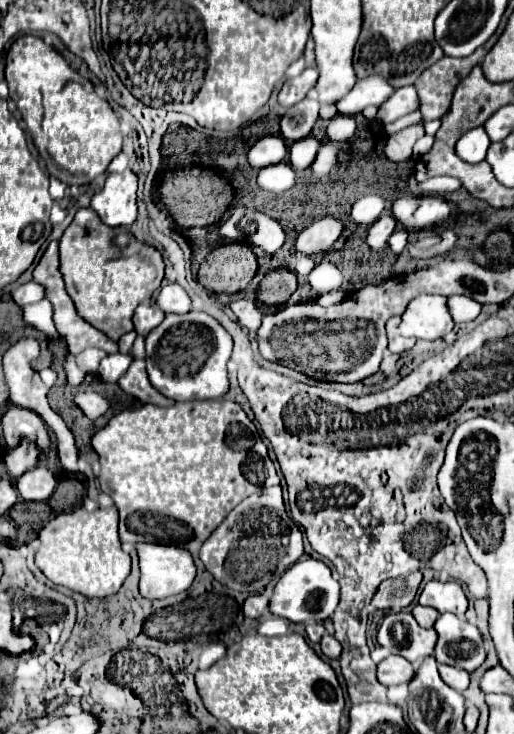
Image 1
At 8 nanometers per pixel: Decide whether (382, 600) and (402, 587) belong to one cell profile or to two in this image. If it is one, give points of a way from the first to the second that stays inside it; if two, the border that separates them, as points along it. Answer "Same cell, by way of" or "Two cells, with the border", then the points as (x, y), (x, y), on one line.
Same cell, by way of (389, 589)

